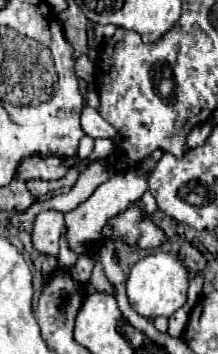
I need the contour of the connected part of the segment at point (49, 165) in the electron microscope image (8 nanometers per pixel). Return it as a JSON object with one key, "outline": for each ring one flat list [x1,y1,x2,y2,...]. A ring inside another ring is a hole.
{"outline":[[32,155,26,157,24,161,20,161,18,169,16,169,16,179,42,179,42,181,56,181,56,179,64,179,66,173,78,163,78,155,76,157,56,157,56,155,48,155,48,157,40,157,40,155]]}

